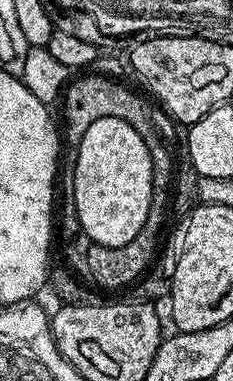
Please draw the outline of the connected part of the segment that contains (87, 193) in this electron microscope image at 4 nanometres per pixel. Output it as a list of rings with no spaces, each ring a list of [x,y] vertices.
[[[113,117],[94,119],[94,123],[86,127],[86,135],[82,135],[74,153],[76,153],[76,166],[72,169],[70,195],[76,204],[76,214],[82,231],[93,245],[122,247],[130,243],[130,239],[134,239],[134,235],[142,231],[152,202],[152,160],[142,135],[138,135],[134,126],[122,119]]]

